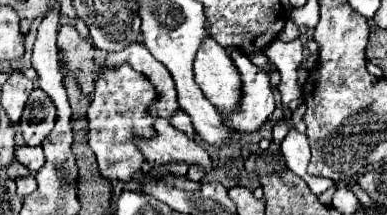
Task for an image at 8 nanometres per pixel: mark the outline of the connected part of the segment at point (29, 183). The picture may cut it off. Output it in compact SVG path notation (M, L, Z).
M28 175L28 177L22 177L22 179L18 179L18 181L16 181L16 185L18 185L18 195L20 195L20 197L26 197L26 195L30 195L30 193L36 189L34 175Z

